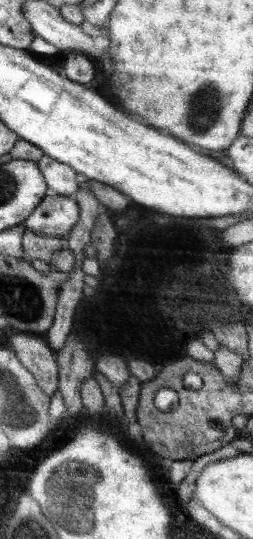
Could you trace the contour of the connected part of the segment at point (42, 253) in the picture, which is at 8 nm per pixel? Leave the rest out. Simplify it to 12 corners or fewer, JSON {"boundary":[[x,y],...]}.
{"boundary":[[25,229],[21,243],[29,260],[48,265],[65,238]]}

